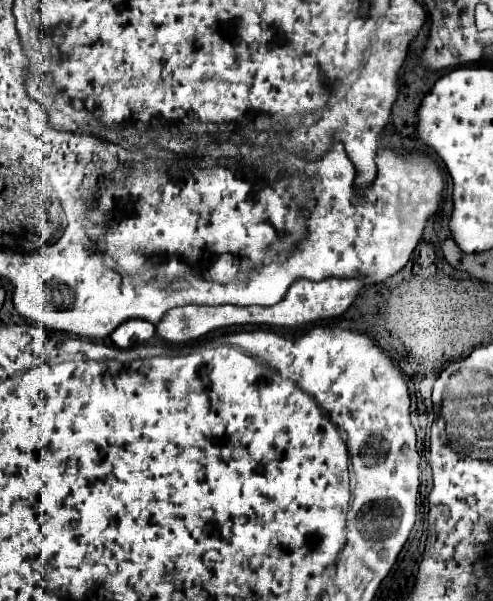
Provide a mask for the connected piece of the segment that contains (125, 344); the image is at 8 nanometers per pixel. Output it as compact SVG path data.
M128 319L126 323L120 323L112 333L110 339L120 349L130 349L140 343L146 343L154 335L154 325L146 323L144 319Z

